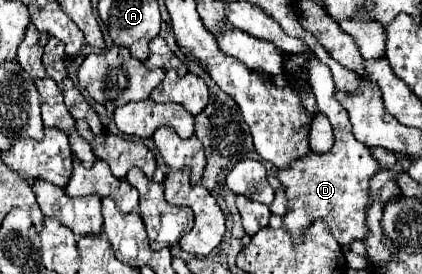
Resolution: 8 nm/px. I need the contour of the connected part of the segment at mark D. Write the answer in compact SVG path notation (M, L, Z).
M318 59L310 61L310 87L316 97L316 107L324 113L334 129L334 145L328 153L308 153L294 161L286 169L278 169L276 177L286 189L288 213L282 217L284 229L292 235L294 245L302 243L302 235L316 221L322 219L338 245L348 251L356 239L366 239L370 233L366 227L366 209L370 207L370 179L378 173L378 163L370 155L370 149L358 143L352 135L352 127L346 109L334 99L334 83L330 83L330 69Z

